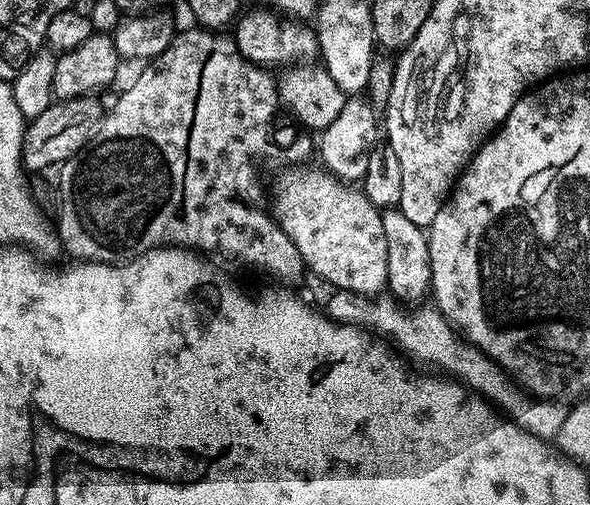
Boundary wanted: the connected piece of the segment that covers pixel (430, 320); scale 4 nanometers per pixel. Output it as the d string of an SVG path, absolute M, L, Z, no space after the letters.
M337 290L332 294L334 296L330 298L329 309L327 309L330 320L335 320L339 324L364 326L369 330L378 328L379 331L386 332L391 339L397 340L398 346L406 348L411 355L418 356L421 360L430 360L431 363L446 368L446 370L441 370L452 374L460 383L468 386L474 393L480 394L490 405L500 409L514 424L520 424L525 431L541 437L546 442L552 441L559 434L559 426L563 426L565 421L566 409L564 407L553 408L557 406L542 402L522 391L514 381L506 376L497 363L462 339L453 325L441 312L437 311L436 307L421 306L410 311L413 313L408 316L407 313L400 312L400 310L405 310L402 310L398 301L392 298L384 298L385 300L377 298L370 302L364 297L356 296L353 292Z

